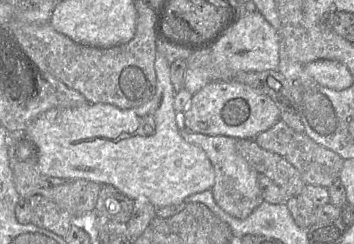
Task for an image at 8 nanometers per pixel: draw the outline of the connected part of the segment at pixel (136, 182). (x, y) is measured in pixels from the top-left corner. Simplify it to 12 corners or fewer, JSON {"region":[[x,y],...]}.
{"region":[[170,64],[139,107],[52,108],[36,171],[156,208],[211,190],[176,124]]}

